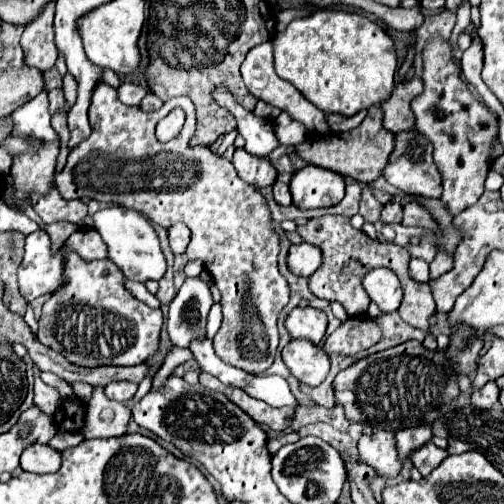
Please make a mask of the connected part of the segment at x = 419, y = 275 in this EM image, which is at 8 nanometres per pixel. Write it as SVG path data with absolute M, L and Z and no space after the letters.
M411 259L409 273L415 281L429 281L429 265L423 259Z

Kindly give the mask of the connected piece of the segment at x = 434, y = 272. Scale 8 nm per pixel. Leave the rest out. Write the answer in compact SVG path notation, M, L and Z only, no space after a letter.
M438 251L431 263L431 279L439 279L441 275L450 271L453 267L452 255L444 251Z

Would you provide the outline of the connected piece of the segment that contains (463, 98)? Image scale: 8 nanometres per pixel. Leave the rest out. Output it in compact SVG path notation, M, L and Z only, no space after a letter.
M441 39L429 41L423 49L425 87L423 93L411 103L417 131L421 131L421 135L425 135L435 147L433 159L443 177L443 195L439 201L451 215L459 215L481 197L485 177L491 169L491 147L497 139L497 117L469 93L459 75L461 69L453 61L449 43Z

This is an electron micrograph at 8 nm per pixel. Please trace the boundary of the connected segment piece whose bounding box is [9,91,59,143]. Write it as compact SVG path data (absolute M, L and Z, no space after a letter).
M41 91L35 99L29 103L23 103L9 115L13 121L13 131L19 135L33 135L43 141L57 141L59 135L51 127L51 117L49 117L49 101L47 101L47 91Z

